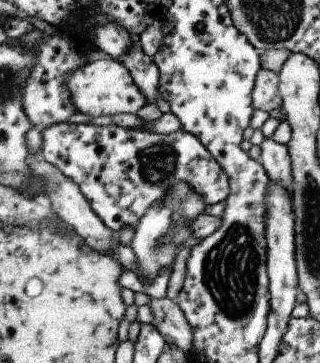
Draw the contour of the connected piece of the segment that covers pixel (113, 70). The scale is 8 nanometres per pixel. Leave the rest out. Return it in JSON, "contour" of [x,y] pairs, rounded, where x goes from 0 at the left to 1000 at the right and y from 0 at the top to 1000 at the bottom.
{"contour":[[[347,160],[281,171],[231,193],[219,209],[216,237],[244,309],[284,322],[359,320],[359,314],[397,314],[397,309],[428,317],[447,295],[469,287],[463,264],[428,231],[409,190],[384,171],[366,171]]]}

